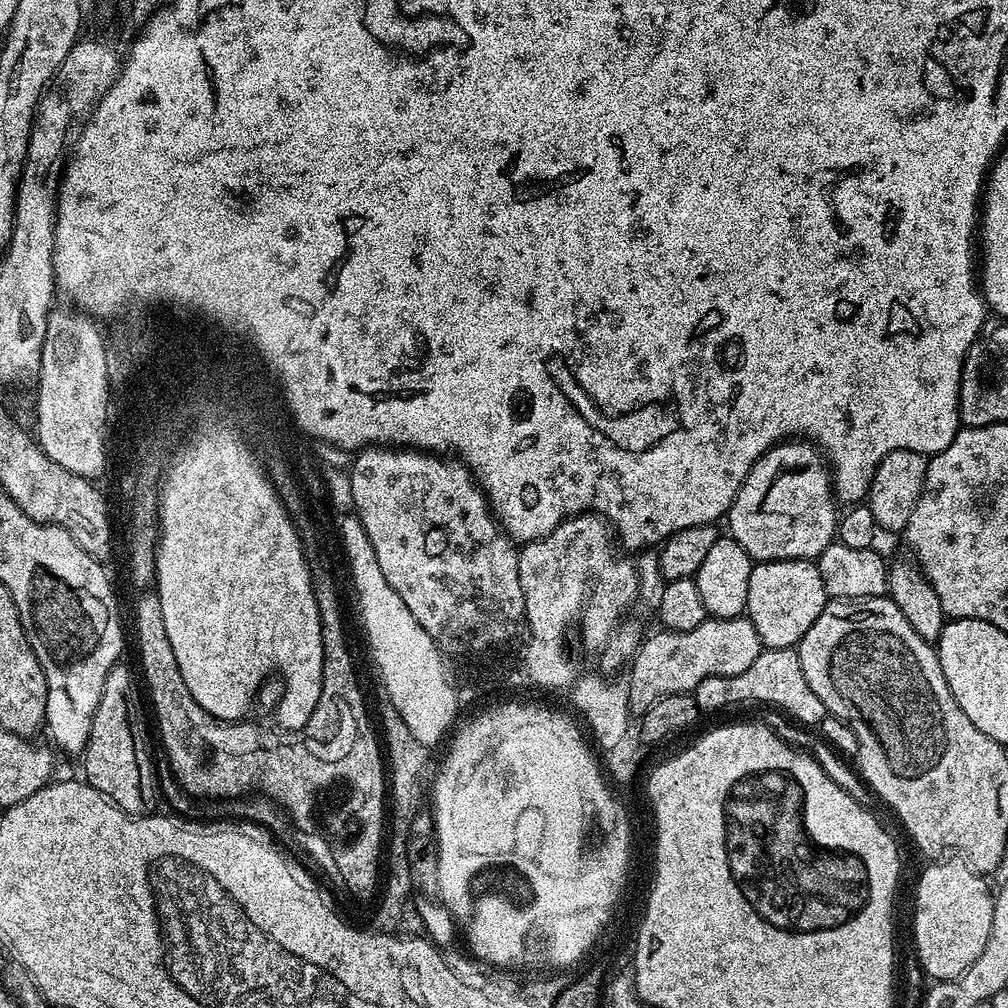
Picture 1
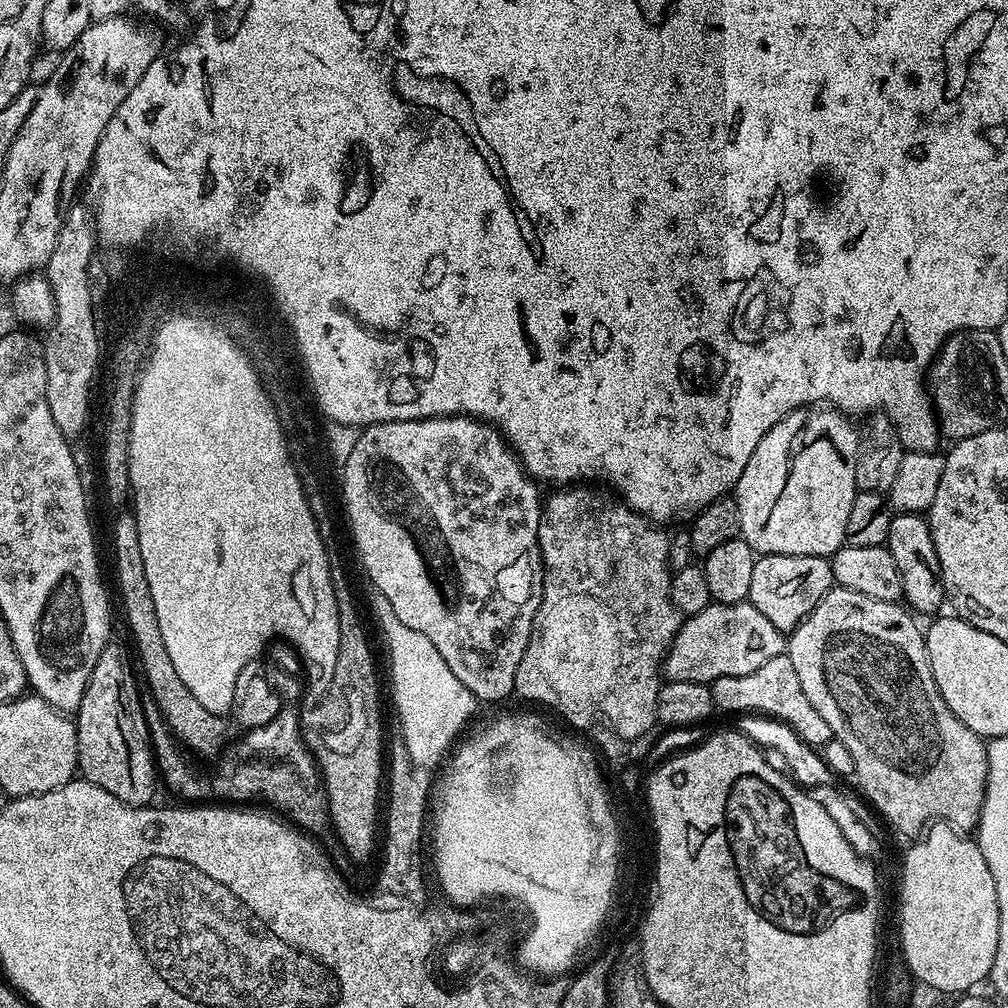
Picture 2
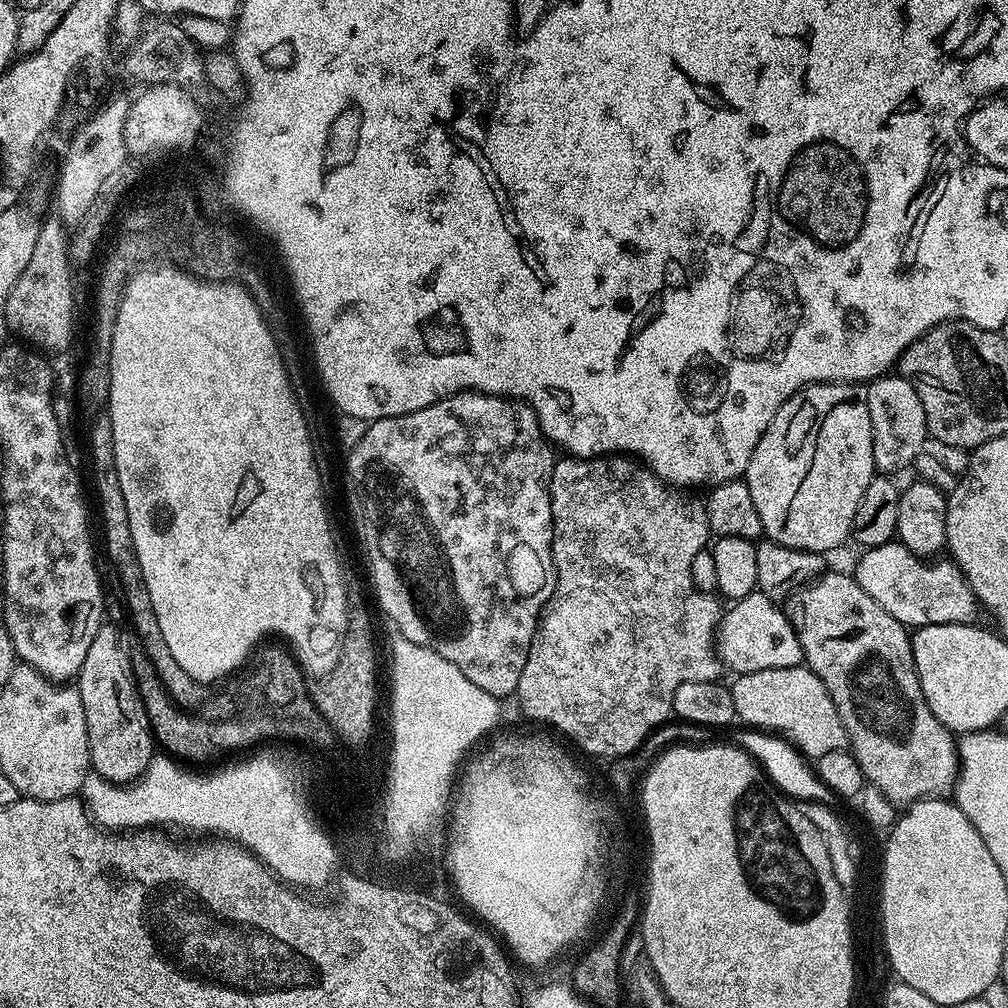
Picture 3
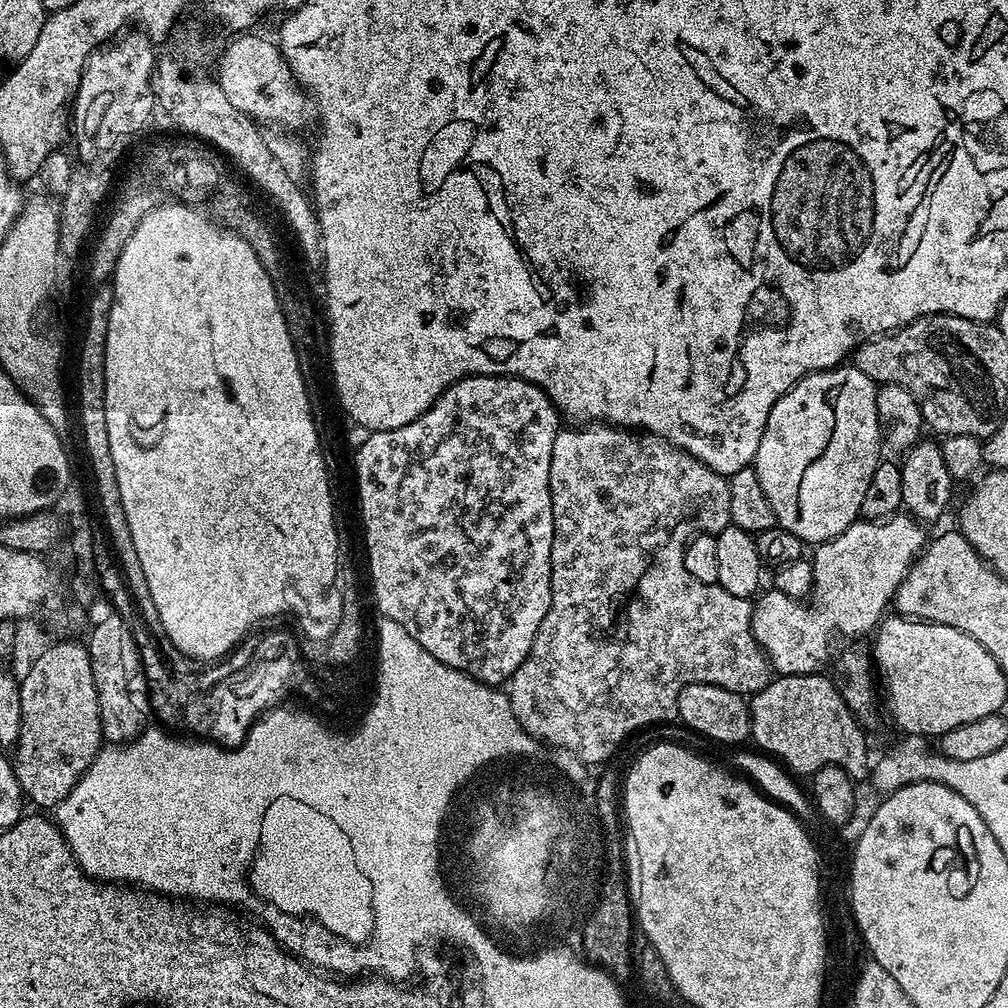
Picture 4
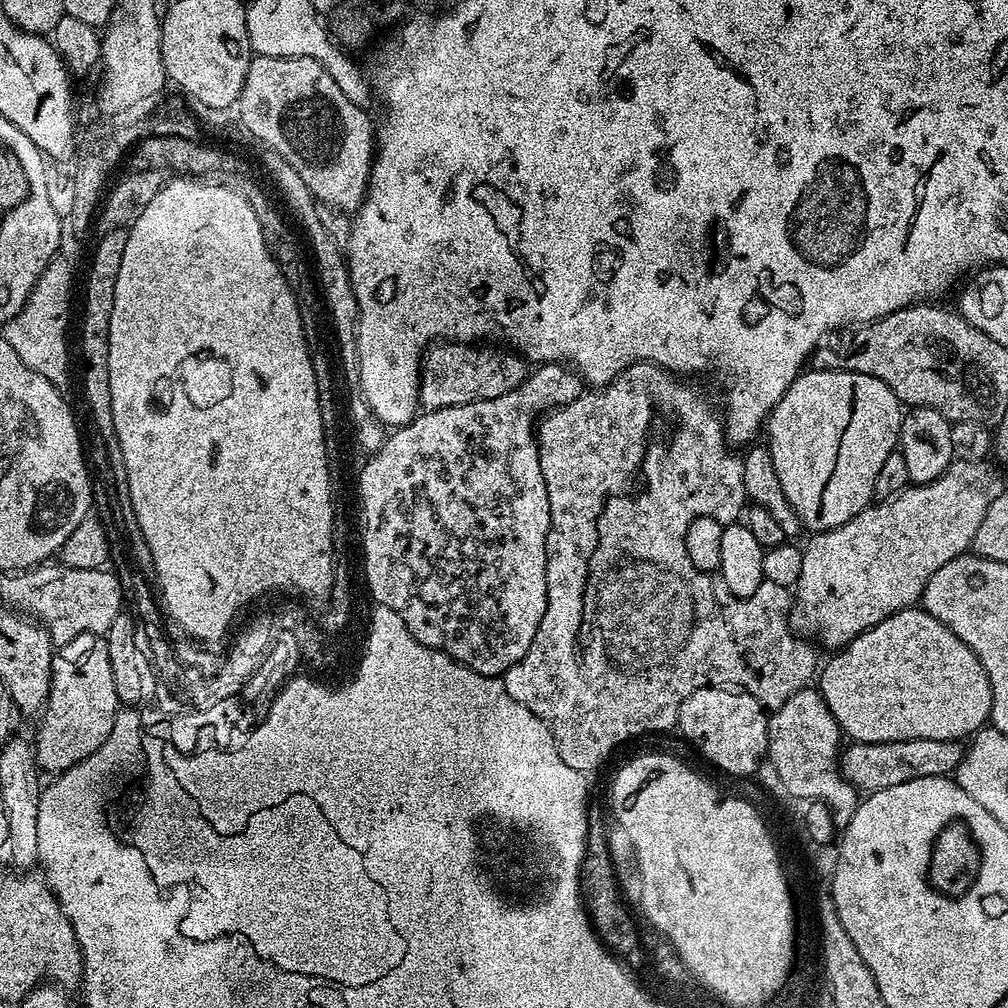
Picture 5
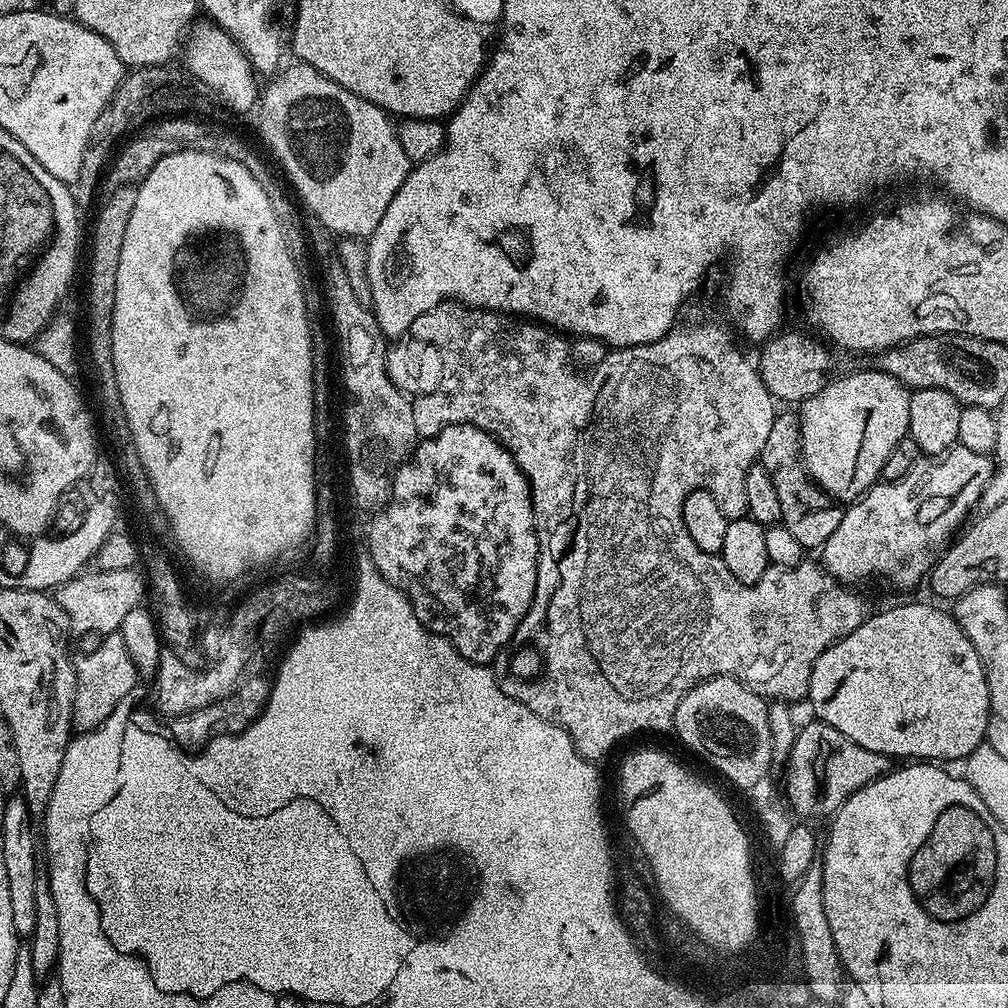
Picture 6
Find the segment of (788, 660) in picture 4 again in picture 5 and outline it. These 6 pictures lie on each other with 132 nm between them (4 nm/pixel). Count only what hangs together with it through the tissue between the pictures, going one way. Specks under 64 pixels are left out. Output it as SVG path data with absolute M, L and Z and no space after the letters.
M956 460L934 482L912 484L890 500L881 500L869 504L857 516L850 518L850 522L846 522L842 526L809 535L807 537L809 540L803 541L802 544L802 566L800 573L794 577L794 599L788 613L788 622L791 624L793 632L815 642L821 649L824 647L832 648L828 650L839 650L846 647L854 638L858 638L867 628L873 628L878 622L890 618L890 614L900 612L903 608L919 605L926 590L926 582L932 577L934 570L938 570L946 562L953 560L955 556L965 555L971 549L974 534L978 534L978 526L982 526L982 518L986 518L986 510L990 510L990 502L994 502L994 498L998 498L998 494L1006 491L1006 484L1000 477L999 471L1001 472L1001 469L988 460L975 460L974 462Z

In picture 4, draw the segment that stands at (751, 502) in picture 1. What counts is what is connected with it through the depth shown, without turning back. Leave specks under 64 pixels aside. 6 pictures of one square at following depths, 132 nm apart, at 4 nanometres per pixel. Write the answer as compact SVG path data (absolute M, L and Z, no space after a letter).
M837 366L802 377L785 396L774 402L774 410L770 410L762 442L758 442L754 467L777 525L790 530L790 534L798 534L805 545L833 540L860 516L866 486L870 486L870 478L874 478L874 470L882 459L882 433L875 402L877 389L878 385L862 374L862 370Z

